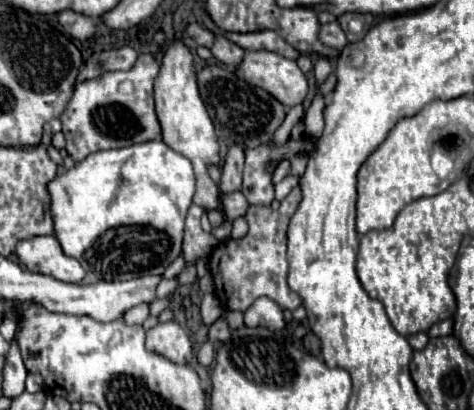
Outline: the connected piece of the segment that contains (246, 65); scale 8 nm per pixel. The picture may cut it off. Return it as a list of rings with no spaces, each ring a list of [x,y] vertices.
[[[245,52],[237,76],[245,82],[267,90],[283,106],[297,106],[305,100],[309,84],[297,62],[275,52]]]

